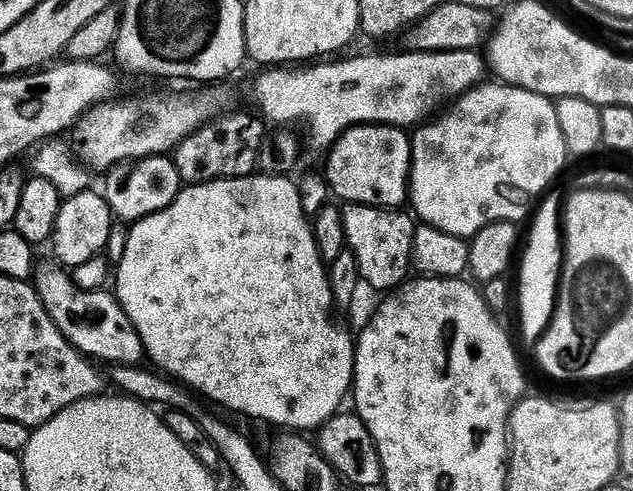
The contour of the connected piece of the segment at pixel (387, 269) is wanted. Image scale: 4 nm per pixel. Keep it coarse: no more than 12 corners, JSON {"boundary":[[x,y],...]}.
{"boundary":[[343,207],[361,279],[395,291],[413,269],[417,219]]}

